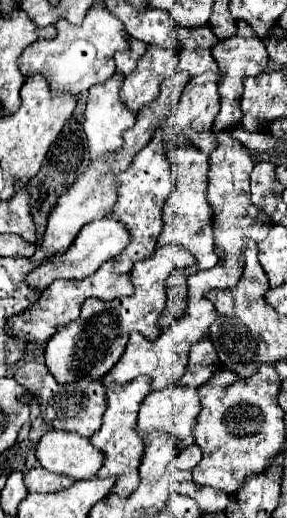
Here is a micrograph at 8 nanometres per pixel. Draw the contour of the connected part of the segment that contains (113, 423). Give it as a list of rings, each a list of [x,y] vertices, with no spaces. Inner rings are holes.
[[[135,378],[133,382],[125,384],[125,386],[111,386],[107,390],[107,410],[103,414],[103,424],[101,430],[97,434],[93,434],[91,444],[103,452],[105,462],[101,466],[101,470],[97,472],[97,478],[107,478],[107,476],[115,476],[115,486],[111,488],[113,494],[127,498],[137,486],[139,486],[139,462],[143,458],[143,440],[137,434],[137,412],[139,412],[139,404],[143,402],[143,398],[149,394],[149,378]]]

